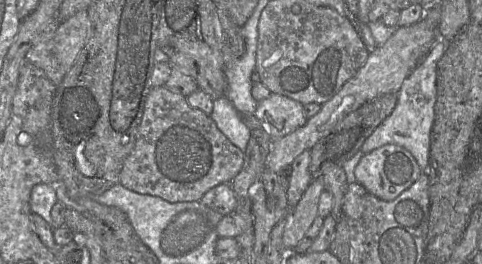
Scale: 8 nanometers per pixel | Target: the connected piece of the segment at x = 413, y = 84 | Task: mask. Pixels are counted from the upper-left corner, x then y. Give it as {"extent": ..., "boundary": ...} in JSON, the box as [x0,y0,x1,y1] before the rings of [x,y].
{"extent":[361,39,447,172],"boundary":[[[438,39],[420,64],[404,80],[397,93],[392,113],[373,131],[361,147],[363,154],[383,145],[395,144],[407,149],[424,172],[428,166],[430,132],[434,121],[437,99],[437,64],[445,52],[447,42]]]}

